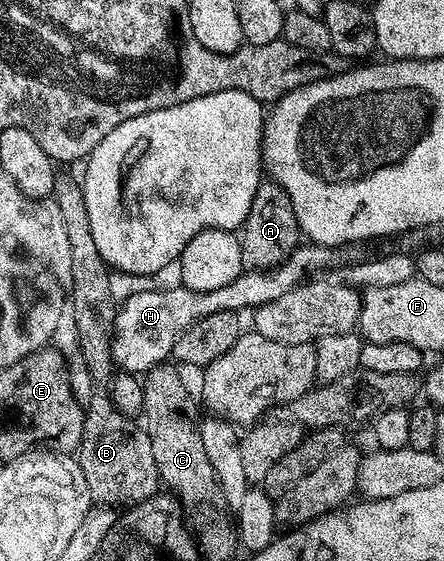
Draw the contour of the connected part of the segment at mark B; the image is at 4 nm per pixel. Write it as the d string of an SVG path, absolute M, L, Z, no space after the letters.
M93 391L90 402L86 405L84 413L84 437L80 439L78 459L82 473L86 476L87 489L90 490L90 498L96 506L131 506L148 500L151 496L161 491L158 466L154 462L154 450L150 446L150 438L147 431L132 432L133 421L124 416L115 408L107 391Z

